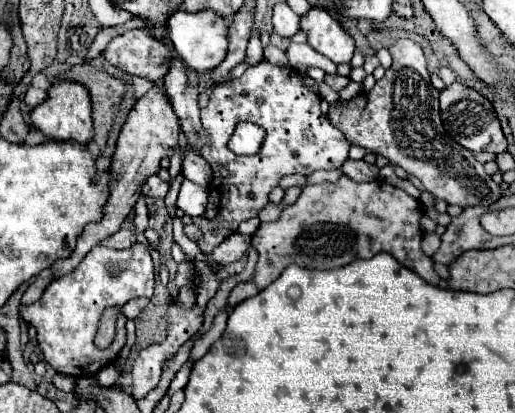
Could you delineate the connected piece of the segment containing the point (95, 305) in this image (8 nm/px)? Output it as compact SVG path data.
M133 244L125 250L113 250L107 246L95 246L87 252L87 256L79 262L79 266L57 280L53 280L41 300L29 306L21 306L21 316L37 330L37 342L45 360L61 374L69 374L75 378L93 376L103 366L111 364L121 348L125 346L125 322L123 312L117 314L115 340L107 348L95 346L95 334L101 322L101 316L107 308L117 306L123 308L133 298L153 296L153 262L147 244Z

